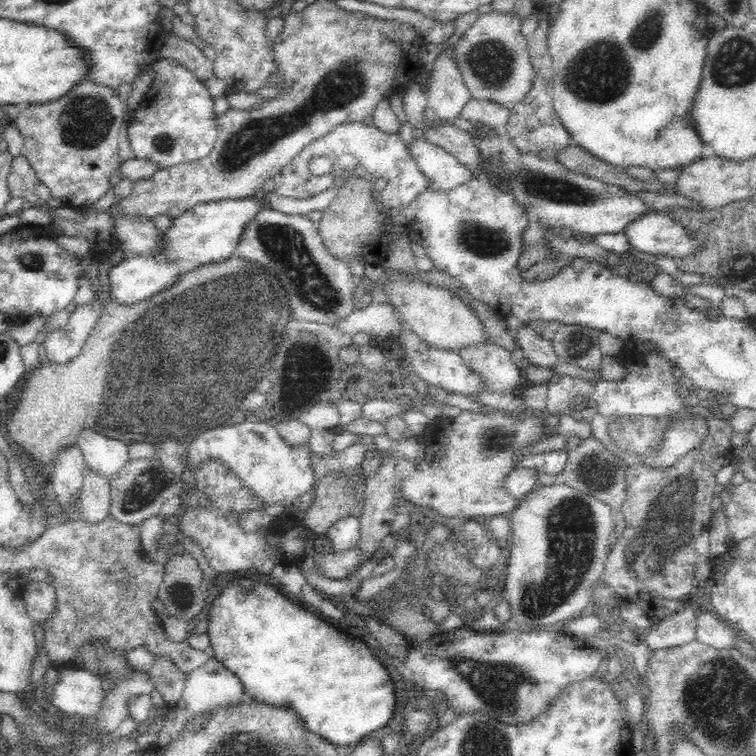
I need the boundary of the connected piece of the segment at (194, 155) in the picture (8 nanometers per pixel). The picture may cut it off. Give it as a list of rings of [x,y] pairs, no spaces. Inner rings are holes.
[[[159,55],[150,67],[154,80],[127,124],[132,157],[152,160],[160,167],[175,166],[205,158],[217,139],[217,114],[214,99],[205,81],[175,58]]]

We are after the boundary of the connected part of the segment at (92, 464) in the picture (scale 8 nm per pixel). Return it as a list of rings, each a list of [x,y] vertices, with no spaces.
[[[82,428],[78,432],[77,445],[83,452],[83,459],[88,463],[90,469],[96,469],[100,474],[107,474],[112,479],[118,469],[122,469],[128,458],[128,444],[124,444],[122,440],[116,438],[106,438],[101,432],[90,430],[90,428]]]

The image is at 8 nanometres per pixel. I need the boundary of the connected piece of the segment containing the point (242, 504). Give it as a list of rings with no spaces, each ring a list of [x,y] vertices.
[[[208,458],[202,464],[191,468],[193,480],[197,489],[212,500],[212,508],[200,508],[195,505],[195,499],[191,499],[187,504],[180,508],[176,514],[179,520],[172,529],[167,529],[164,536],[156,538],[158,551],[166,553],[171,550],[178,542],[176,533],[180,532],[194,544],[198,544],[208,558],[208,564],[212,570],[218,574],[239,574],[239,576],[251,576],[271,579],[271,572],[275,564],[298,564],[305,554],[305,532],[310,531],[303,522],[302,518],[293,518],[287,513],[282,513],[276,520],[274,519],[269,527],[260,528],[257,532],[244,532],[238,524],[238,516],[250,510],[260,510],[268,504],[261,501],[261,498],[254,494],[251,488],[240,480],[237,474],[234,474],[221,460],[217,458]]]

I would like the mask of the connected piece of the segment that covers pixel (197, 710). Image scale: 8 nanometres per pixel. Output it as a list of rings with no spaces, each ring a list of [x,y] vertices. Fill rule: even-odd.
[[[211,654],[209,660],[194,671],[190,671],[185,681],[180,701],[171,709],[168,709],[167,717],[163,720],[161,729],[159,730],[157,744],[166,744],[172,738],[178,736],[178,732],[182,730],[182,726],[188,723],[192,718],[202,713],[210,713],[215,707],[224,707],[225,705],[236,705],[246,697],[243,685],[238,679],[238,675],[226,669],[224,663],[216,659],[216,655]]]

